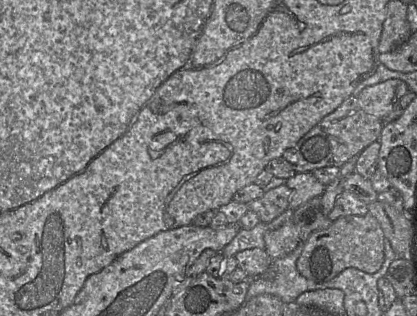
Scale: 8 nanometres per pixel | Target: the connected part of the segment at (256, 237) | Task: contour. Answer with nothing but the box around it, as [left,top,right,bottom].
[221,210,294,257]

